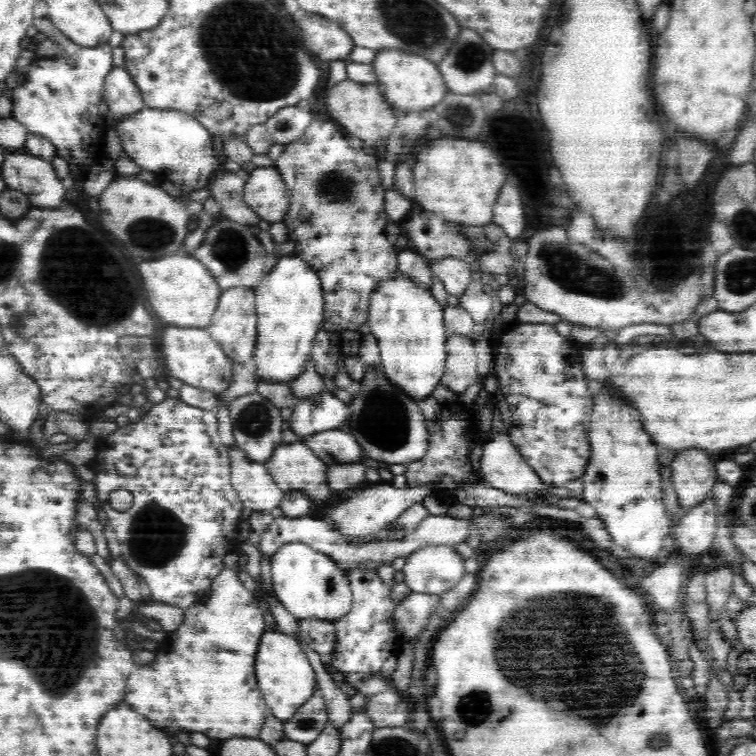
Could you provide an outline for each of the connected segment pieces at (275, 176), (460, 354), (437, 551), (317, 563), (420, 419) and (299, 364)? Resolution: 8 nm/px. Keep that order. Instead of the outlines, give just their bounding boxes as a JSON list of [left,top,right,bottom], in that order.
[[244,166,289,223],[440,335,479,394],[401,546,473,595],[270,542,353,621],[347,366,430,465],[253,255,325,384]]

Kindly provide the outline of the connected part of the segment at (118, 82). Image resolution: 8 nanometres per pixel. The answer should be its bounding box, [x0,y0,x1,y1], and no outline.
[103,67,147,122]

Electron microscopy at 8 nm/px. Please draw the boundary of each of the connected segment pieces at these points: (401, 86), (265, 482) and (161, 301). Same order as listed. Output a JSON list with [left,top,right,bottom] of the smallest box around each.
[[371,48,448,114],[228,446,284,511],[138,252,223,327]]

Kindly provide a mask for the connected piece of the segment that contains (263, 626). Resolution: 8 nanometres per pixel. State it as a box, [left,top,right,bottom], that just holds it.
[125,568,272,738]

